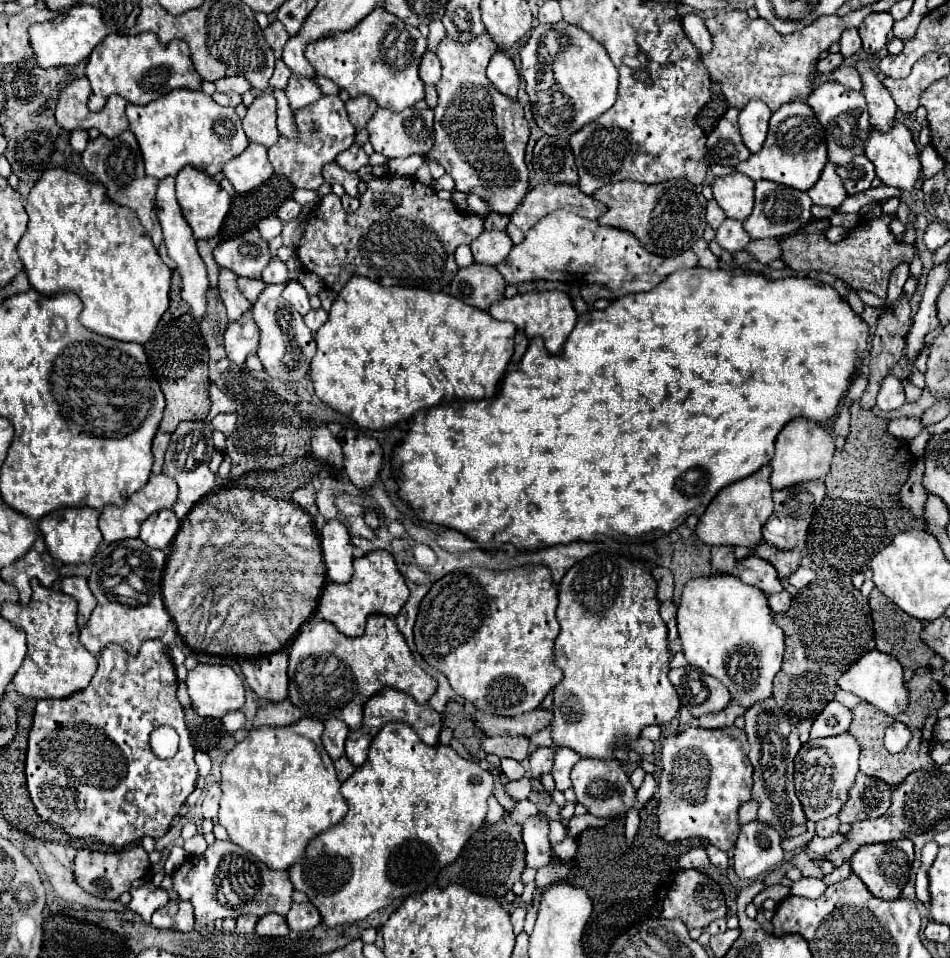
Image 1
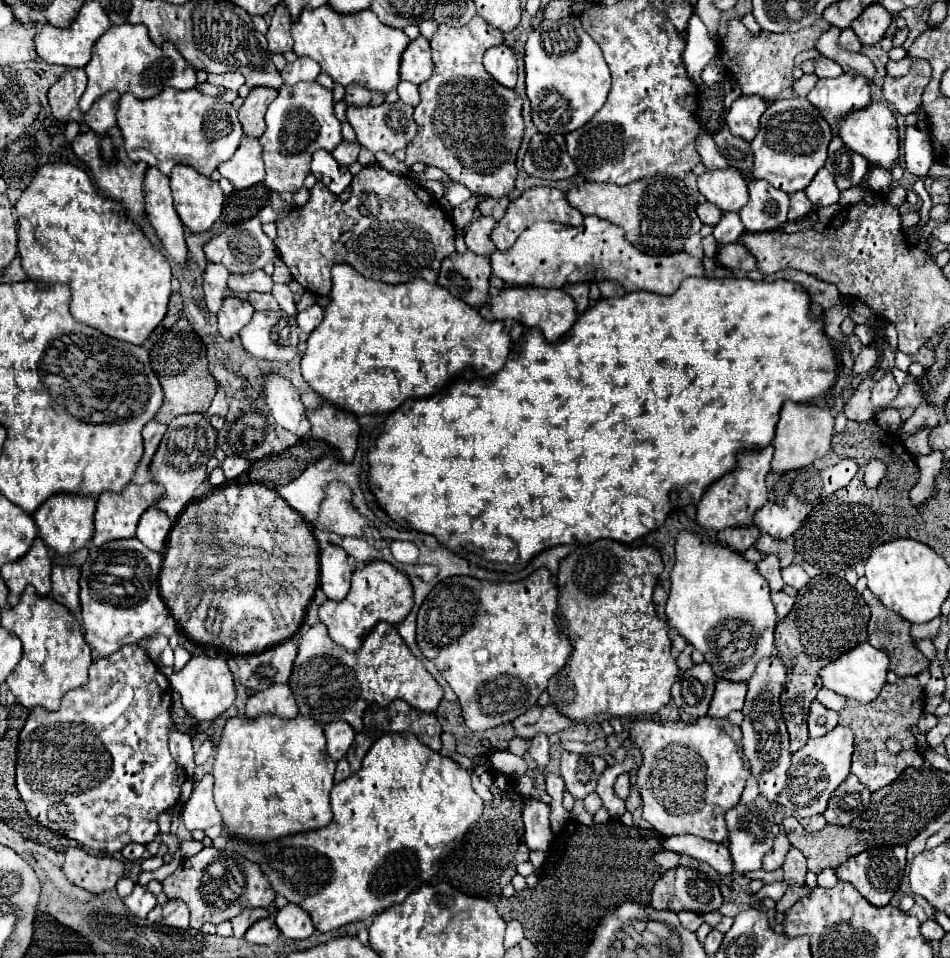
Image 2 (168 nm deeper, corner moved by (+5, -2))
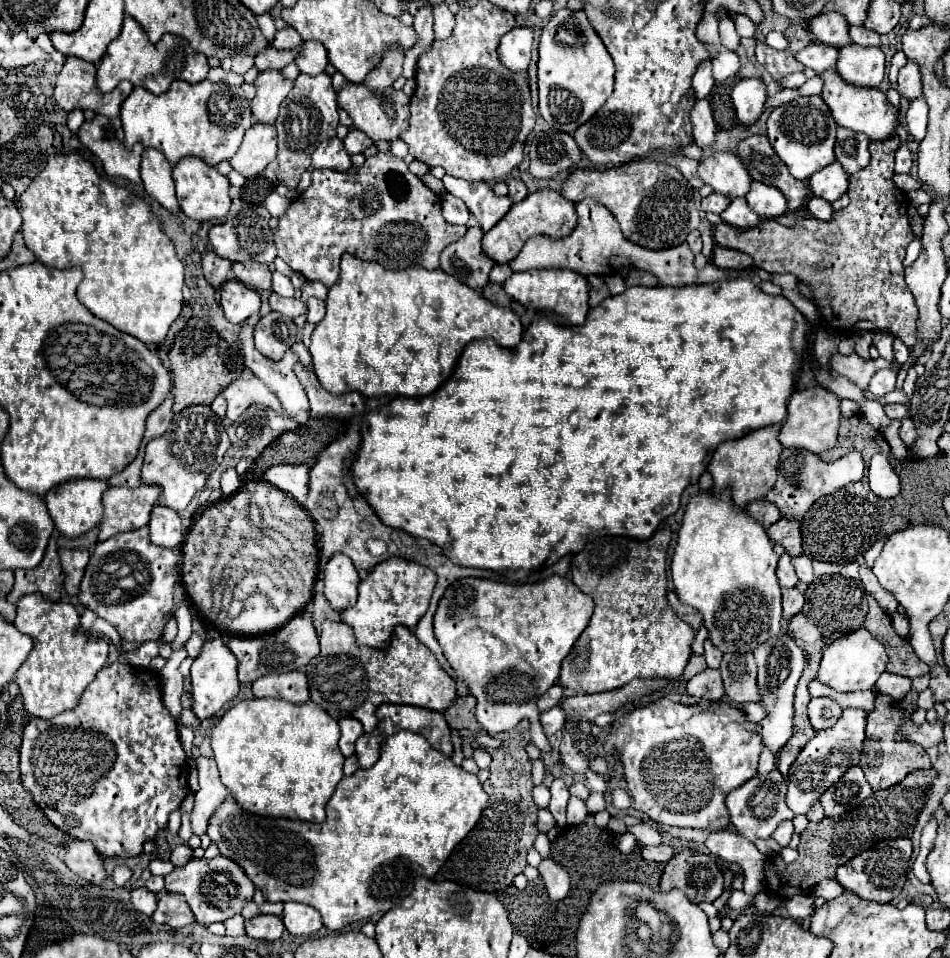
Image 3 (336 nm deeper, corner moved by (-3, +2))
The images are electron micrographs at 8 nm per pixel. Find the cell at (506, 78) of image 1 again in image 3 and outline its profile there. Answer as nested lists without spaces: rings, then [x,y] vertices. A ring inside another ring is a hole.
[[[518,26],[506,32],[498,48],[502,64],[514,72],[524,72],[530,64],[532,42],[534,42],[534,34],[532,28],[528,26]]]

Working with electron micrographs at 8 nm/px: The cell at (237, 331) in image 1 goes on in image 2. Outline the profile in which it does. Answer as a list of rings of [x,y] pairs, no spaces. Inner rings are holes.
[[[228,296],[222,304],[222,310],[218,312],[218,330],[224,336],[224,340],[232,340],[240,334],[240,330],[250,322],[254,308],[248,304],[248,300],[238,296]]]

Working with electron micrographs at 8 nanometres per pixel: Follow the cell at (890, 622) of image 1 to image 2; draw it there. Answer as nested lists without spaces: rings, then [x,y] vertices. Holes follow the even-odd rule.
[[[866,588],[862,592],[866,604],[870,606],[872,610],[872,618],[870,618],[870,624],[868,624],[868,642],[874,646],[874,648],[880,648],[888,654],[890,658],[890,670],[896,674],[896,676],[916,676],[918,672],[926,670],[928,668],[928,658],[914,646],[914,640],[910,638],[910,622],[904,620],[902,616],[898,616],[896,612],[888,610],[884,604],[880,604],[872,592]]]

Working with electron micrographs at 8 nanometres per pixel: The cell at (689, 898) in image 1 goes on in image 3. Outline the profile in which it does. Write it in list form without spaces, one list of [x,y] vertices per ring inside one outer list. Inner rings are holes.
[[[682,850],[664,868],[662,890],[682,890],[694,904],[714,902],[724,890],[724,876],[716,860],[698,850]]]

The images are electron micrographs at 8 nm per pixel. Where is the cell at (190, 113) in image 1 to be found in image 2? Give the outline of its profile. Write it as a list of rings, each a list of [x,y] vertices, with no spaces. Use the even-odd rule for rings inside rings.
[[[166,88],[146,100],[140,100],[134,94],[122,94],[116,116],[130,160],[146,162],[148,168],[160,168],[166,176],[170,176],[170,170],[176,164],[194,166],[200,174],[210,176],[222,162],[234,156],[244,138],[232,104],[208,98],[198,88]]]

